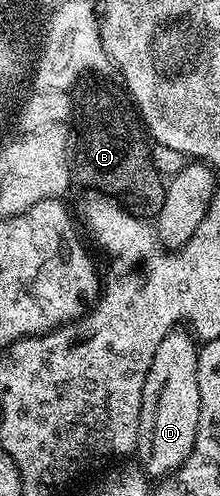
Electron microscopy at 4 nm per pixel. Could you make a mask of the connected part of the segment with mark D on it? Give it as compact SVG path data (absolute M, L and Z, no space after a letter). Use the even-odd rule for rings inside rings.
M187 329L171 330L158 344L150 360L150 372L142 388L142 408L138 416L138 440L134 451L139 465L152 480L163 480L190 456L198 436L202 396L198 392L200 346Z

